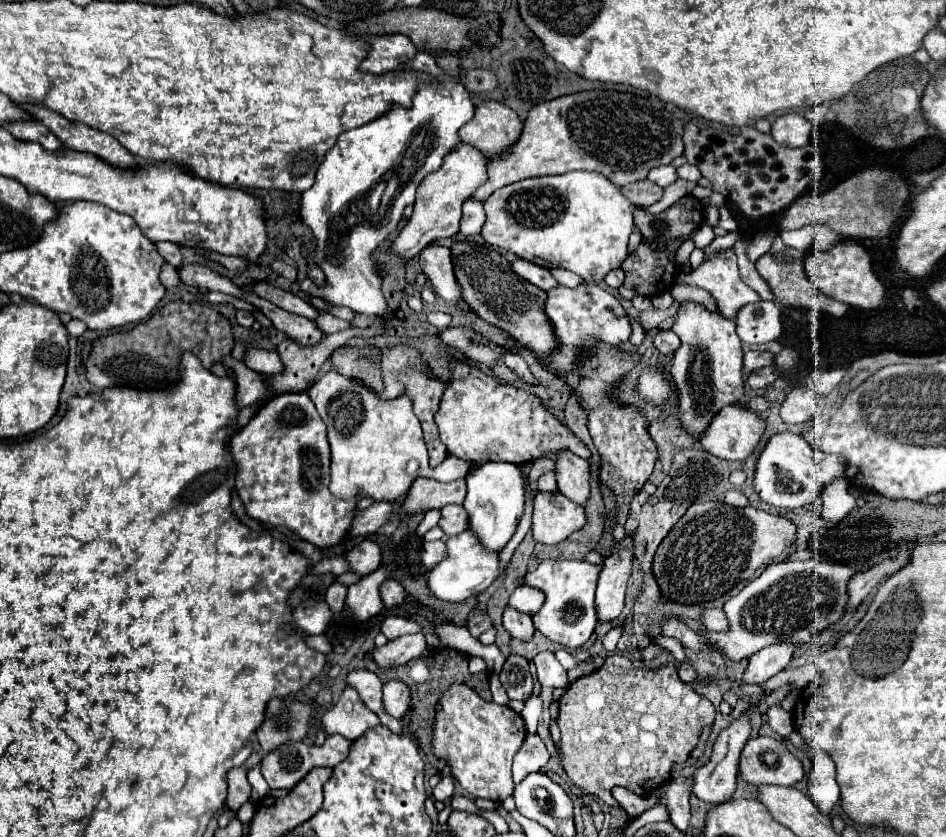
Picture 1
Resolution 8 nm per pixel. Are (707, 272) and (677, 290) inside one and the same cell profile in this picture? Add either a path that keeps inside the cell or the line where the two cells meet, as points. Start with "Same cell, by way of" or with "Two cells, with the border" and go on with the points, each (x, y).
Two cells, with the border (675, 284), (698, 286), (702, 289), (705, 289), (707, 292), (710, 292), (712, 294), (712, 297), (715, 299), (715, 302), (717, 303), (717, 310)

